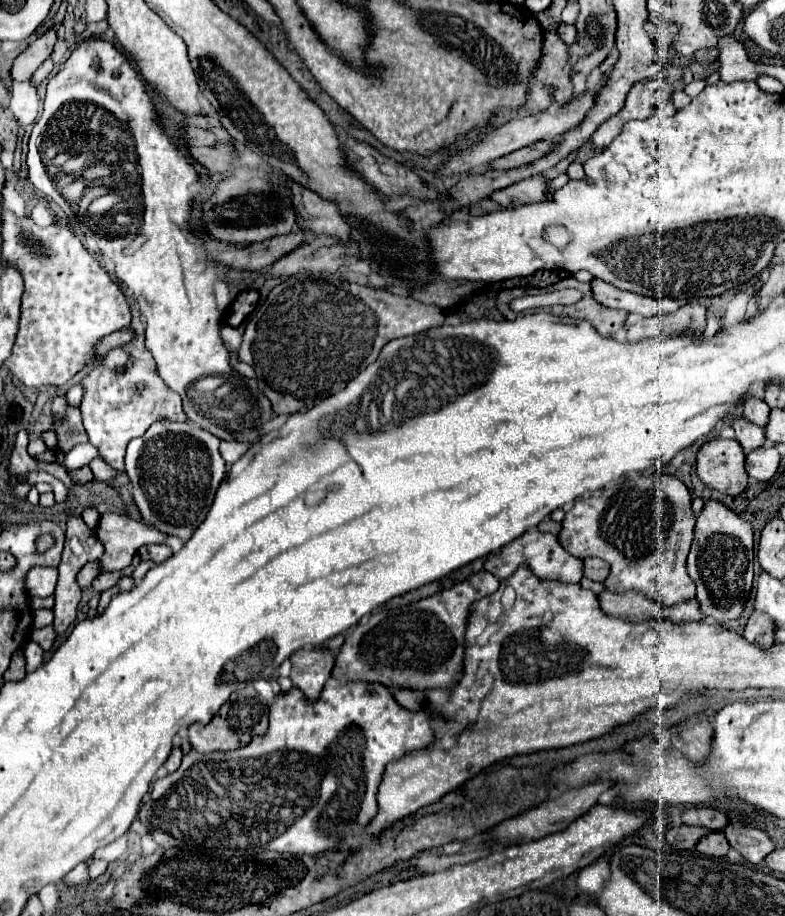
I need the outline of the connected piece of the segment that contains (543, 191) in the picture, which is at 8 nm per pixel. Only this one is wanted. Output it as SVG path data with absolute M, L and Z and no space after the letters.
M533 176L527 180L521 180L509 188L503 188L499 192L493 192L491 198L499 202L501 206L525 206L543 202L547 198L547 184L549 180L543 176Z

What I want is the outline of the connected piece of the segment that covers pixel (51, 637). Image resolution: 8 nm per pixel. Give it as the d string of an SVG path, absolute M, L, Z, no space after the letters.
M45 626L41 630L33 630L31 640L35 640L37 644L41 644L43 650L49 650L53 646L53 642L55 642L55 636L57 636L55 628L53 626Z

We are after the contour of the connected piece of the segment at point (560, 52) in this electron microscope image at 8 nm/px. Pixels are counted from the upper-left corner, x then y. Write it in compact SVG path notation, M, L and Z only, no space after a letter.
M555 32L545 34L545 58L541 58L535 80L541 80L541 84L549 84L555 90L557 104L565 104L565 100L573 96L571 54L567 44Z

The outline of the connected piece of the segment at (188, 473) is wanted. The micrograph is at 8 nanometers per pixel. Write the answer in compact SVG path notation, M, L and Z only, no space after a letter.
M159 422L153 424L141 438L133 440L125 456L125 472L133 484L133 498L143 520L157 530L189 540L197 524L201 524L213 504L215 492L225 478L225 462L219 454L219 438L203 430L195 422Z

